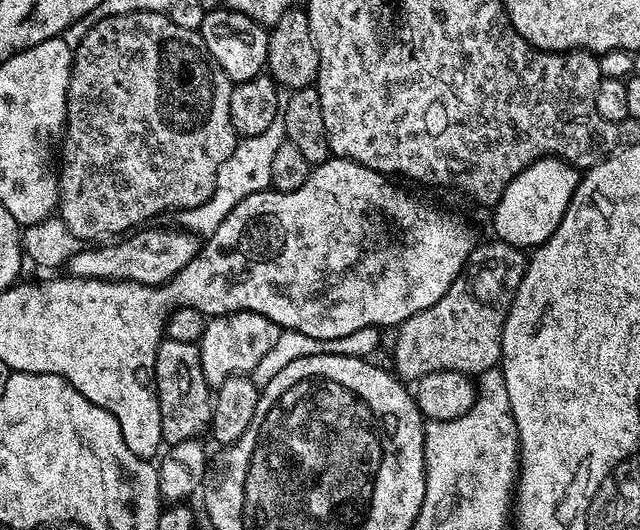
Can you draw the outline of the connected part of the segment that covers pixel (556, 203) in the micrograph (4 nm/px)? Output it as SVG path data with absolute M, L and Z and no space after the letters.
M559 156L531 162L522 173L510 180L491 211L495 237L501 242L521 248L541 246L558 228L581 177L577 167Z

